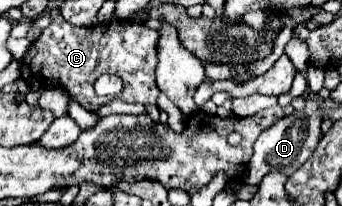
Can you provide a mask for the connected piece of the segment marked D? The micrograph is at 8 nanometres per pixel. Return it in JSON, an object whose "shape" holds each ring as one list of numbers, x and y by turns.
{"shape":[[308,100,304,112,294,112,290,116,284,116,270,128,266,128,254,144,254,154,250,158,244,182,260,184,260,180,272,170,284,172,286,176,294,174,312,156,312,152,320,140,320,124,322,124,322,118,318,114,318,106,312,100]]}

